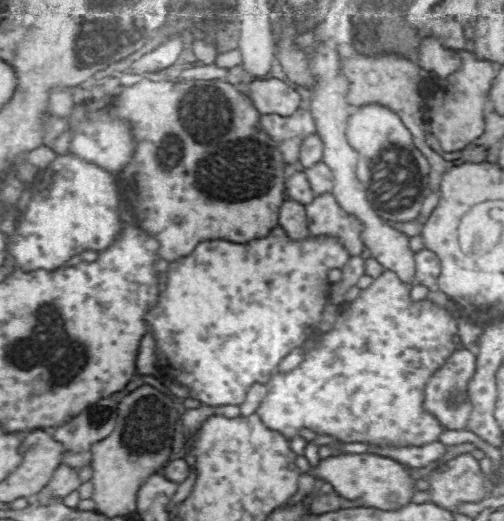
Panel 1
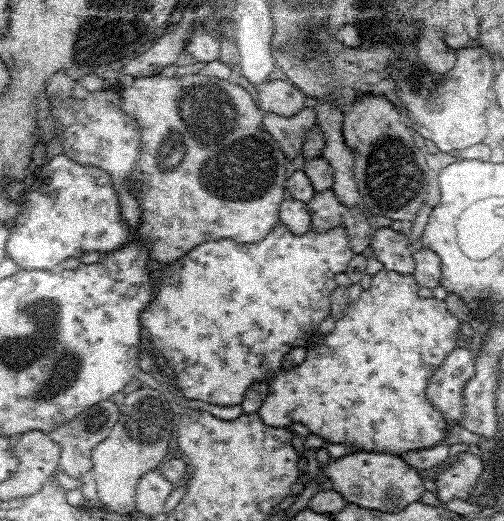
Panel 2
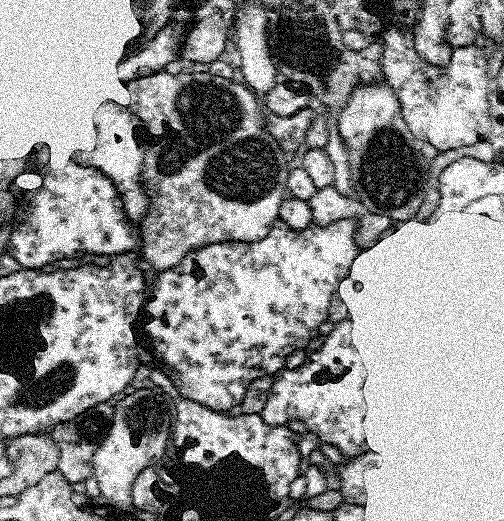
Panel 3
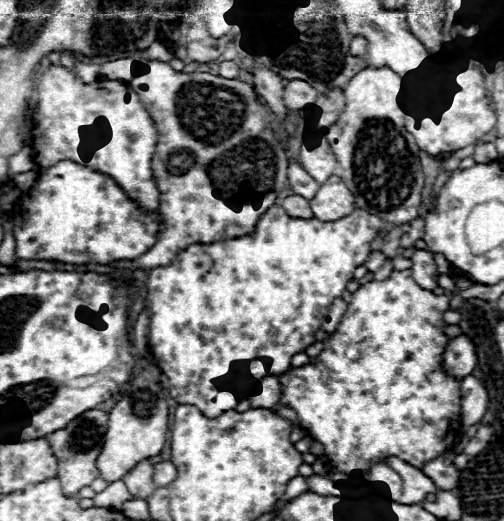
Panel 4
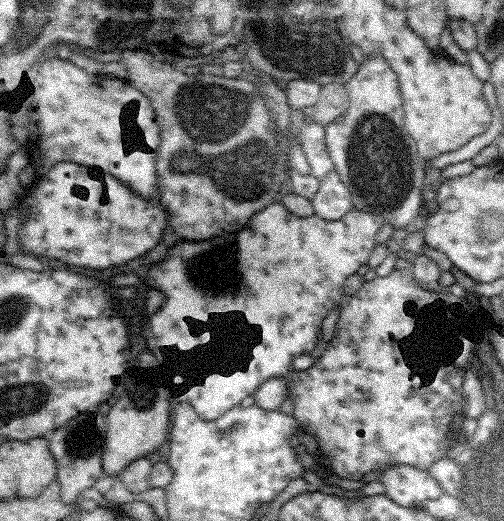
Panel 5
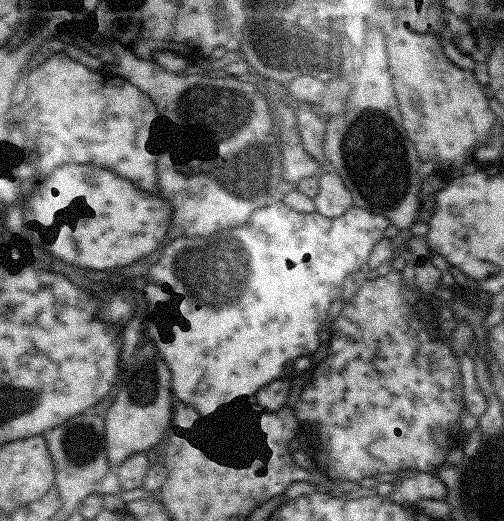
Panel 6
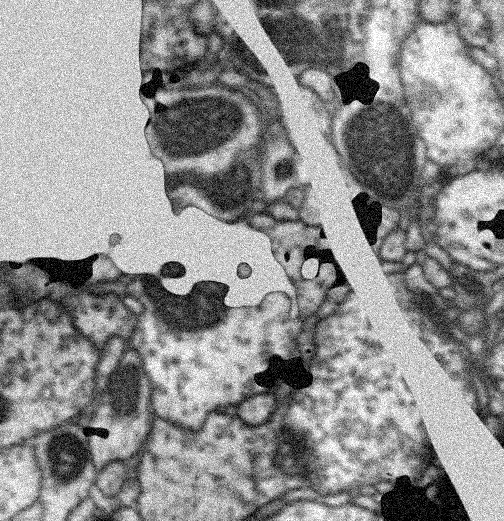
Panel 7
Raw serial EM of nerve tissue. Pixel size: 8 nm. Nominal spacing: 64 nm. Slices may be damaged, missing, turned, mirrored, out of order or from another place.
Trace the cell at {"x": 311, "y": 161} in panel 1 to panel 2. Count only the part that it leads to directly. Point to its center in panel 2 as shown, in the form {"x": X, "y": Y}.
{"x": 313, "y": 148}

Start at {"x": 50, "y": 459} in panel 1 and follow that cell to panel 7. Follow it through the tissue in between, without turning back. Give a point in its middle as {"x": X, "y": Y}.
{"x": 11, "y": 483}

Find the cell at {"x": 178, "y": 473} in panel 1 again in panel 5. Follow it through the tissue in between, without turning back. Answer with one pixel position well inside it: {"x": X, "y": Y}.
{"x": 162, "y": 474}

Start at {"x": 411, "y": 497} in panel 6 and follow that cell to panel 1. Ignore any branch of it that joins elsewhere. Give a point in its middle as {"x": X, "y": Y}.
{"x": 380, "y": 483}

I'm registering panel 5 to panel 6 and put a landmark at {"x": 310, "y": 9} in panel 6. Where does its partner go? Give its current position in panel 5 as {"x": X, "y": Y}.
{"x": 310, "y": 9}

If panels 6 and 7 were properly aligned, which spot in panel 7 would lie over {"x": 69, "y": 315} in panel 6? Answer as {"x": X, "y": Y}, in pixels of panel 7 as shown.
{"x": 53, "y": 325}

